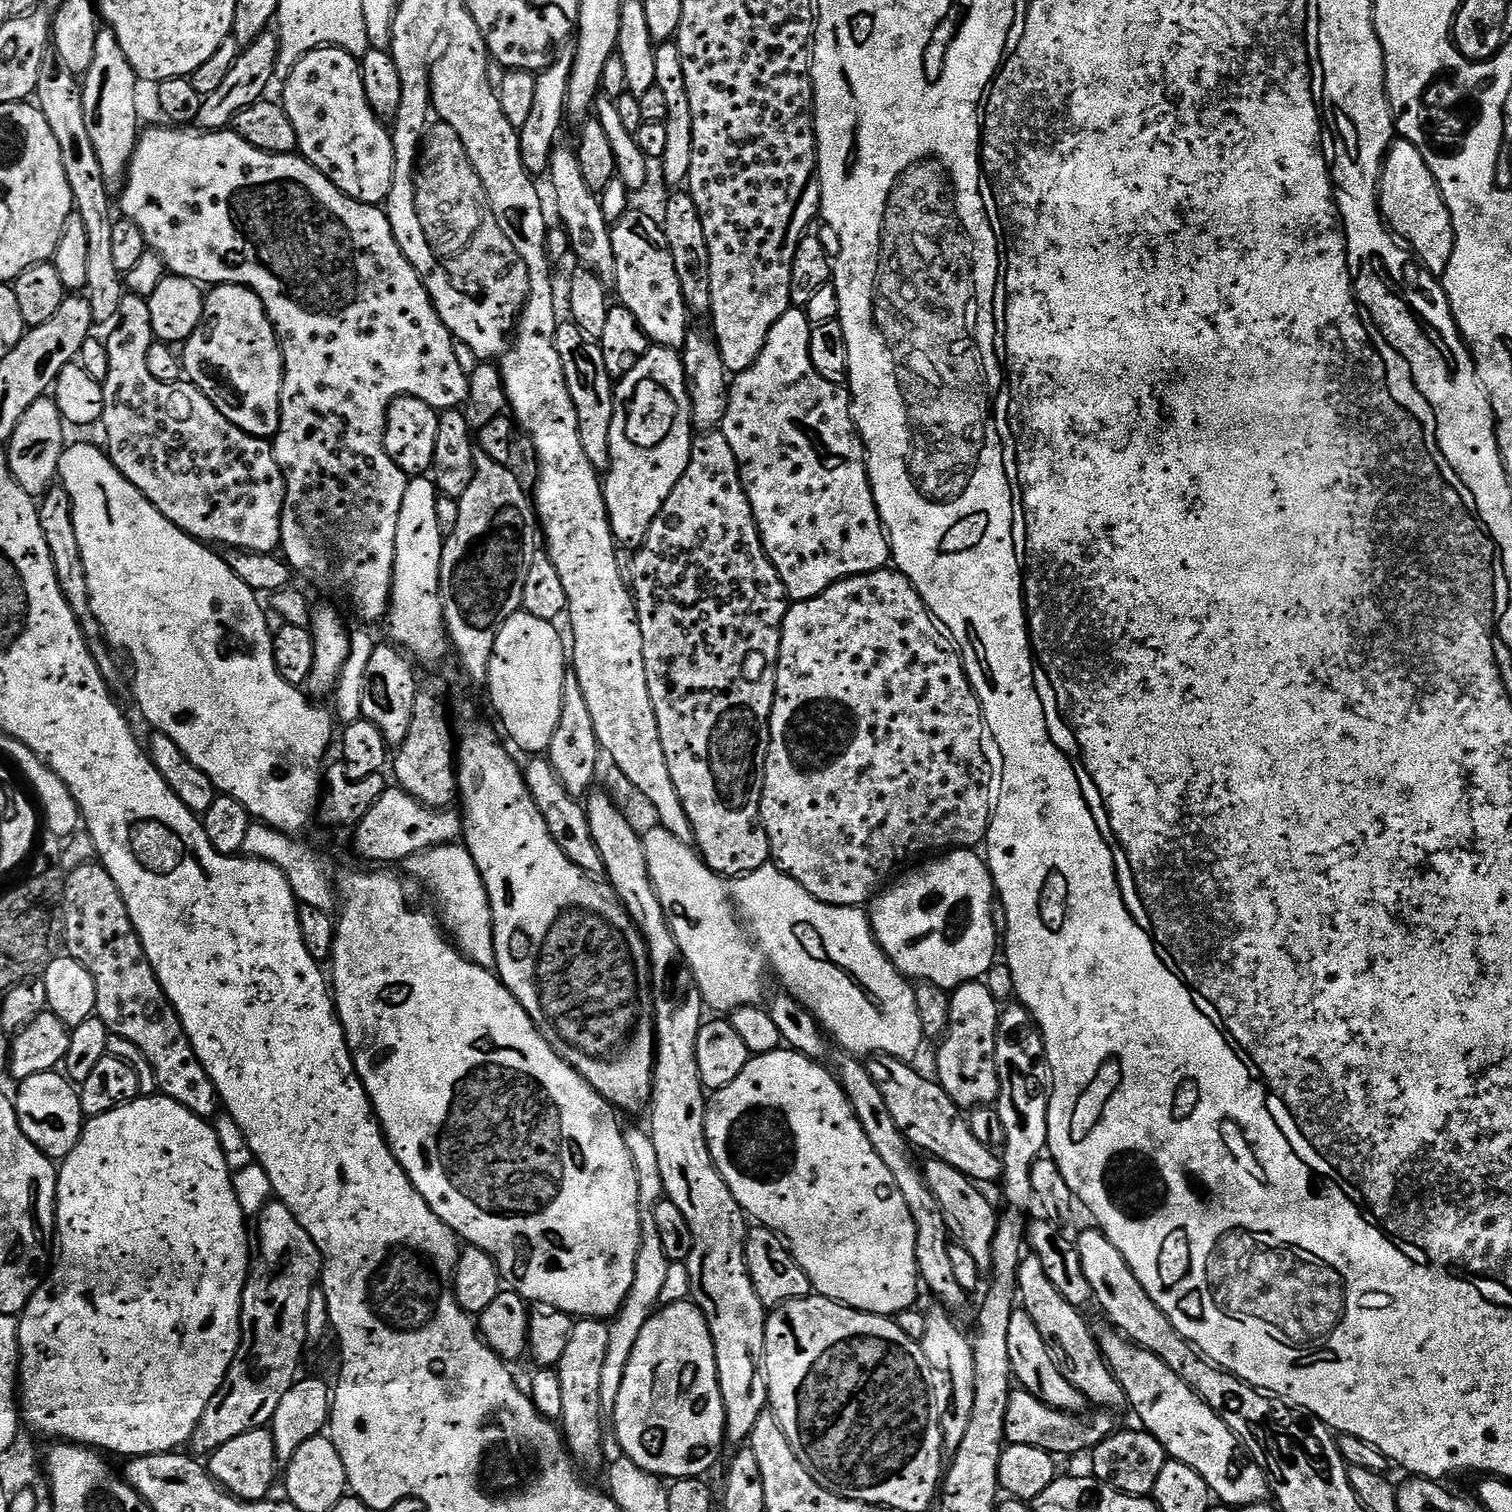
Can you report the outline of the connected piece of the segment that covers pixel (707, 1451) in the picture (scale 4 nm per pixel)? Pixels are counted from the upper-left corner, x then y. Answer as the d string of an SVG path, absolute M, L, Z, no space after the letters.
M695 1303L670 1304L655 1311L638 1336L625 1368L617 1408L610 1417L618 1442L628 1457L665 1481L704 1478L726 1449L724 1403L718 1382L714 1342L704 1315Z

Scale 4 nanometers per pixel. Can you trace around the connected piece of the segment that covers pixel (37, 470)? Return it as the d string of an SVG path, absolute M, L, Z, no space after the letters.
M39 400L30 406L30 410L26 410L26 414L22 414L18 430L14 430L11 440L7 441L6 451L8 469L12 471L13 478L18 482L18 486L22 486L26 495L40 498L53 487L66 447L64 428L66 429L66 421L54 402Z

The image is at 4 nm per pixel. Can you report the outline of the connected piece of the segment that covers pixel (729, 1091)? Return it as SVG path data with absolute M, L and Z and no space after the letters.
M784 1046L777 1052L749 1058L742 1074L738 1074L738 1078L734 1078L734 1082L730 1082L730 1086L711 1093L706 1114L708 1149L730 1194L734 1194L734 1198L751 1219L752 1216L756 1219L753 1221L759 1227L770 1229L784 1241L788 1251L798 1262L798 1266L802 1266L802 1270L810 1278L815 1295L825 1296L828 1300L844 1304L847 1308L853 1308L859 1312L895 1318L901 1312L909 1311L915 1305L912 1303L915 1302L920 1288L922 1292L922 1281L916 1261L914 1218L906 1206L906 1198L902 1198L902 1190L898 1190L898 1182L894 1182L894 1174L890 1174L890 1170L886 1170L886 1162L882 1162L882 1158L878 1158L878 1150L874 1150L870 1138L866 1138L866 1130L862 1130L839 1080L827 1067L824 1069L822 1065L820 1060L811 1060L800 1052L793 1052Z

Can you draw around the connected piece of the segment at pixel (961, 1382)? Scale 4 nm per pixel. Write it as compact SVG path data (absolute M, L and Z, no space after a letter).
M943 1306L927 1309L926 1334L921 1338L920 1349L926 1354L926 1362L930 1362L933 1373L945 1372L952 1383L952 1409L945 1411L940 1417L944 1451L951 1454L962 1446L962 1438L966 1435L970 1413L974 1410L974 1350L969 1333L964 1333L956 1325L951 1311Z

